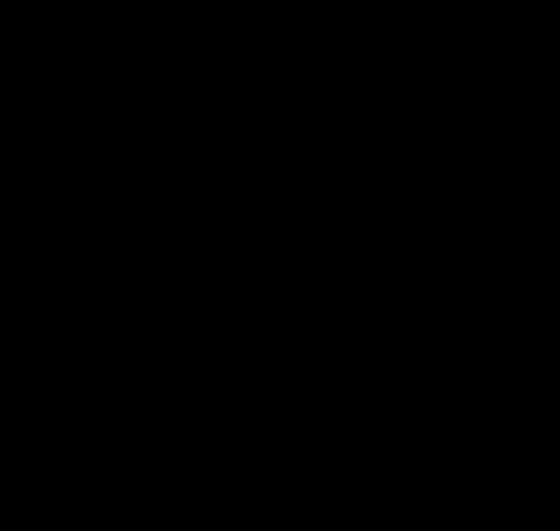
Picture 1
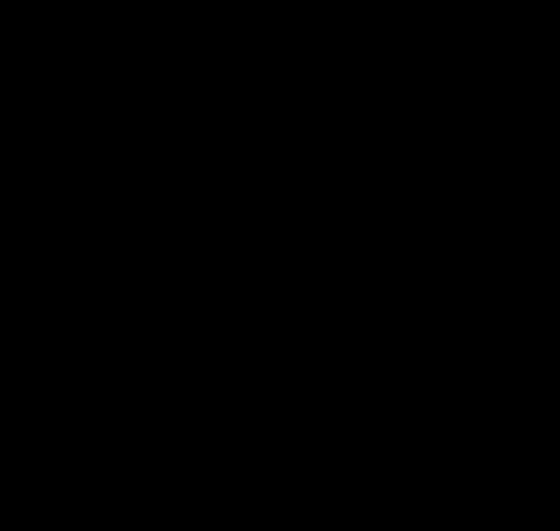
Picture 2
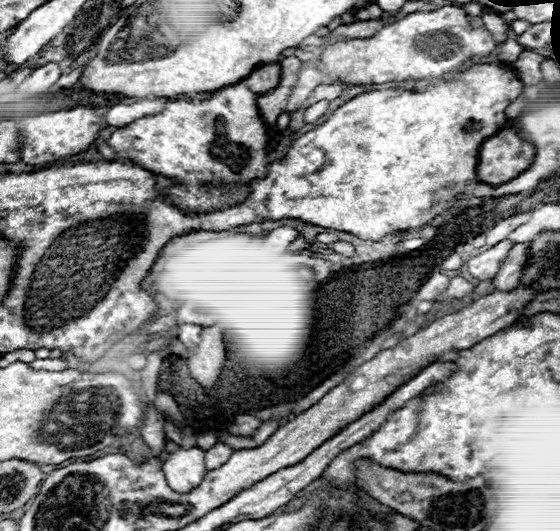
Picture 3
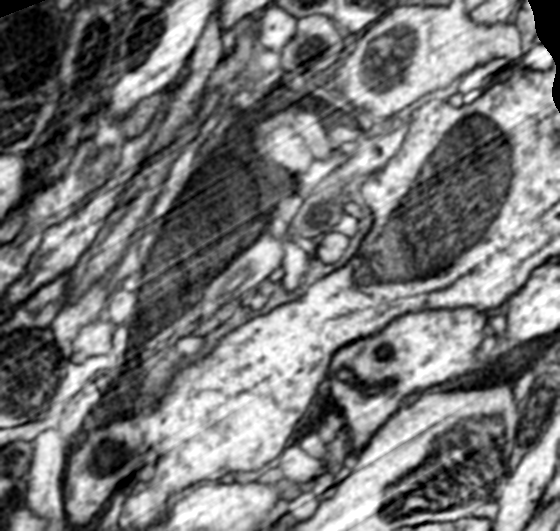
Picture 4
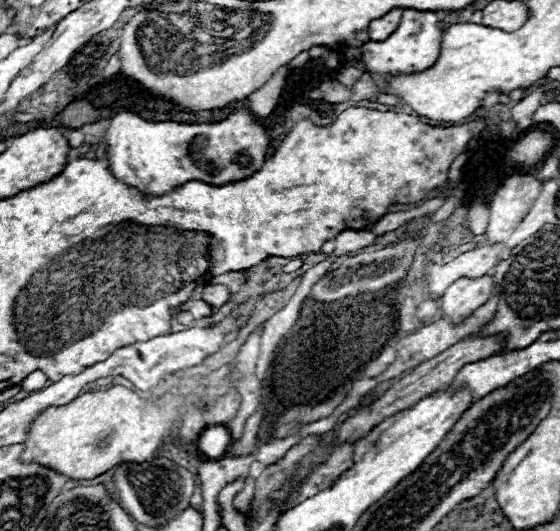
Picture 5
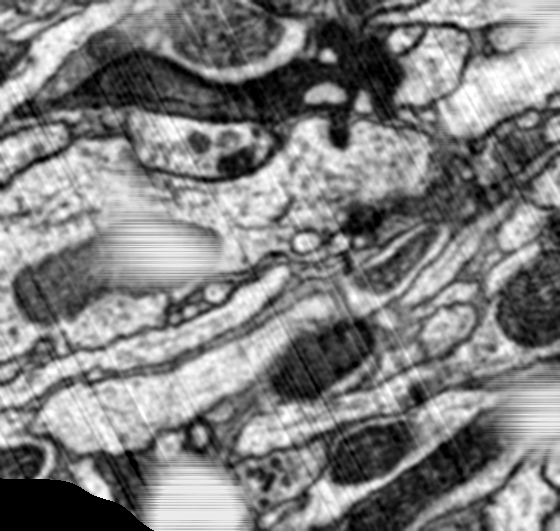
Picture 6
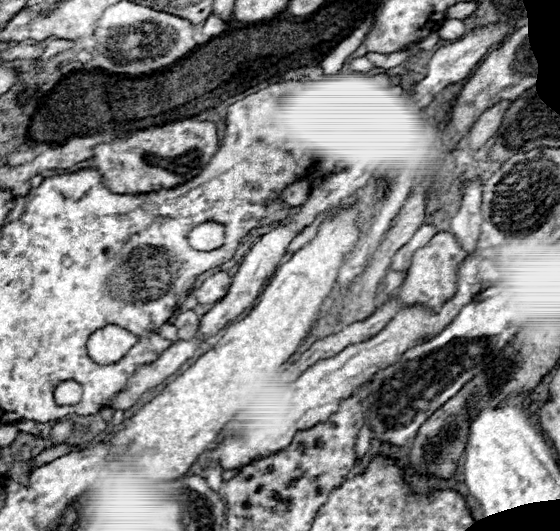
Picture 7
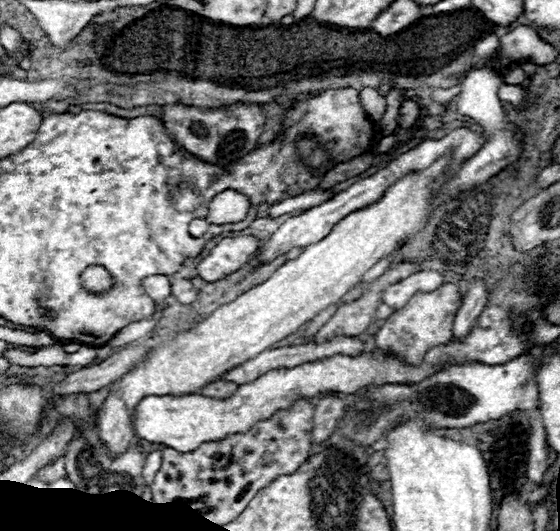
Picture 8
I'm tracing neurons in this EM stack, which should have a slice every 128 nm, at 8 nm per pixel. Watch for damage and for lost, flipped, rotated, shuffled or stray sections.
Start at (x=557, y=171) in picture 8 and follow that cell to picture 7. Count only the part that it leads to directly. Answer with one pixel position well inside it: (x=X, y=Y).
(x=490, y=122)

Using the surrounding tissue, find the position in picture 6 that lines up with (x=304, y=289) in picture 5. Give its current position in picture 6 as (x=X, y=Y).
(x=302, y=291)

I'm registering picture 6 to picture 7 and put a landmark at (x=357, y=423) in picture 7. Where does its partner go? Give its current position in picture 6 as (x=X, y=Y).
(x=314, y=466)

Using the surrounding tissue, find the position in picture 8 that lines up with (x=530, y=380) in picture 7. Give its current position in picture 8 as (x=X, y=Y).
(x=493, y=446)

